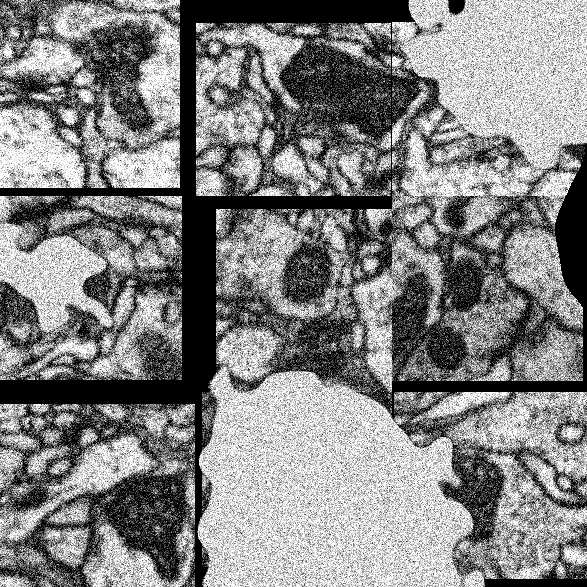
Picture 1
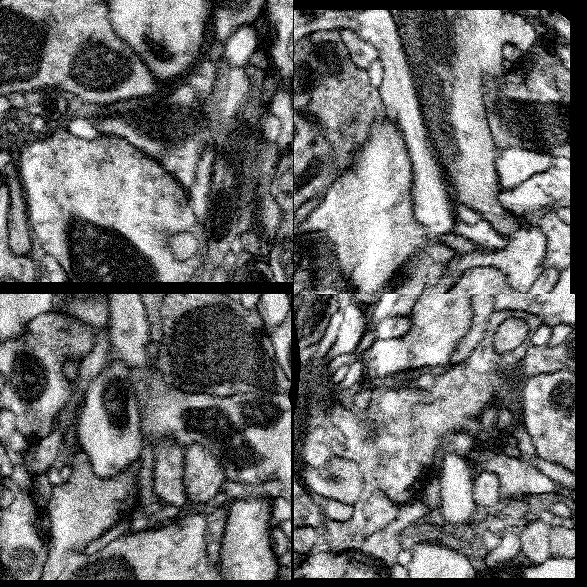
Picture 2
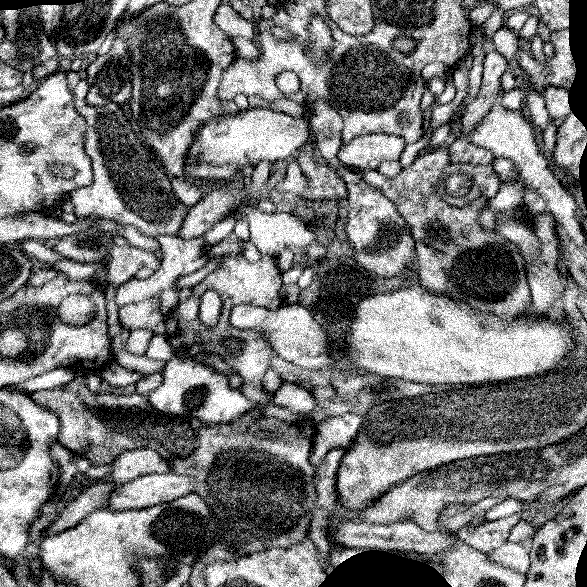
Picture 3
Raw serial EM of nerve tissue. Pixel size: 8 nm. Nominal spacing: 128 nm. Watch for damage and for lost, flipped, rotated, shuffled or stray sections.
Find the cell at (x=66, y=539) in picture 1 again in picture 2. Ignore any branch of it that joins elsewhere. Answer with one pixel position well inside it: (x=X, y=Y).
(x=204, y=475)

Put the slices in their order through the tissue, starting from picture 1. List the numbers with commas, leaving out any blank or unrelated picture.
1, 2, 3

